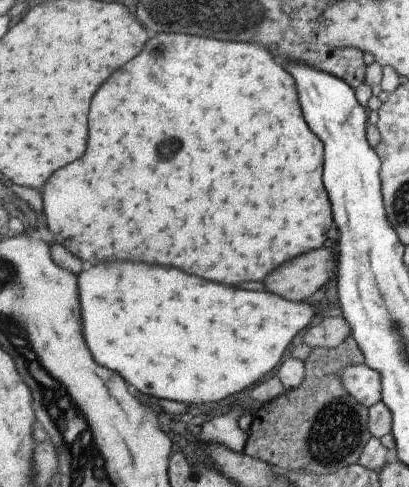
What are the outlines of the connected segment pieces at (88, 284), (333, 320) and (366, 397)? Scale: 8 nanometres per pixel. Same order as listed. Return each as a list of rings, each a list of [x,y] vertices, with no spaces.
[[[104,264],[96,266],[80,276],[80,290],[84,296],[84,322],[88,328],[88,342],[92,344],[92,352],[96,352],[96,360],[100,364],[120,372],[130,384],[134,384],[138,390],[156,396],[156,398],[168,398],[168,400],[178,400],[186,404],[198,404],[198,402],[218,402],[226,400],[234,394],[240,394],[242,390],[248,390],[262,382],[268,374],[272,375],[272,370],[281,366],[288,348],[296,340],[296,336],[308,328],[308,324],[314,318],[314,306],[308,301],[289,301],[280,295],[270,294],[270,292],[254,292],[254,290],[244,290],[244,288],[232,288],[224,284],[216,284],[198,276],[190,276],[178,268],[166,268],[166,266],[148,266],[148,264]]]
[[[324,317],[312,328],[308,328],[303,339],[310,348],[336,348],[342,341],[351,336],[351,326],[340,317]]]
[[[366,363],[347,366],[340,371],[341,381],[356,400],[370,408],[381,401],[382,381],[379,372],[372,370]]]

